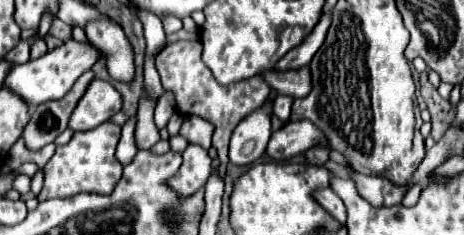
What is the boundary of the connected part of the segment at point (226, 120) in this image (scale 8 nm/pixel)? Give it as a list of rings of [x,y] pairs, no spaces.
[[[177,42],[169,44],[157,54],[157,70],[161,76],[161,84],[165,90],[175,92],[176,111],[181,114],[197,114],[207,118],[209,122],[215,124],[213,132],[213,146],[219,152],[221,164],[227,164],[227,136],[235,130],[235,126],[255,112],[263,102],[267,100],[271,88],[259,78],[253,76],[251,80],[241,80],[239,84],[229,84],[221,86],[213,76],[211,70],[203,64],[201,60],[201,44],[197,42]]]

